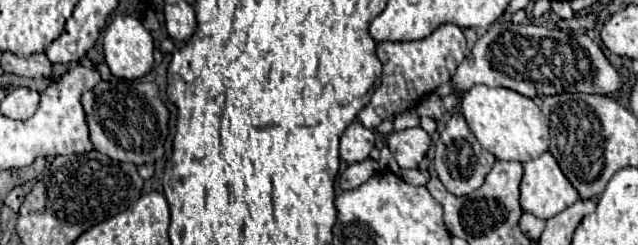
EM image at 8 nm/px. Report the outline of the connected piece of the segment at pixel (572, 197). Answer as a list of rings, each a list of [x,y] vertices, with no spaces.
[[[551,152],[541,154],[537,160],[525,162],[521,180],[521,208],[537,218],[551,218],[579,200],[579,192],[565,180],[557,160]]]

